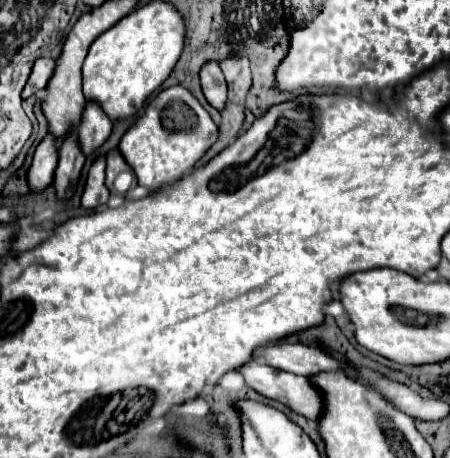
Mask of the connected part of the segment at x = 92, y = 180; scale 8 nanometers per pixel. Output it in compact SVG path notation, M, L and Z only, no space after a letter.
M98 155L90 169L88 169L88 177L86 177L86 185L84 185L84 193L82 193L82 207L86 209L94 209L94 207L102 207L108 203L110 191L104 185L104 157Z

